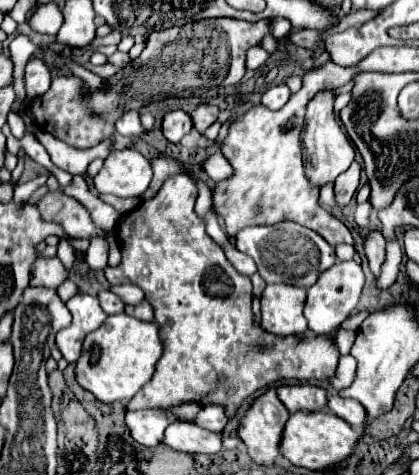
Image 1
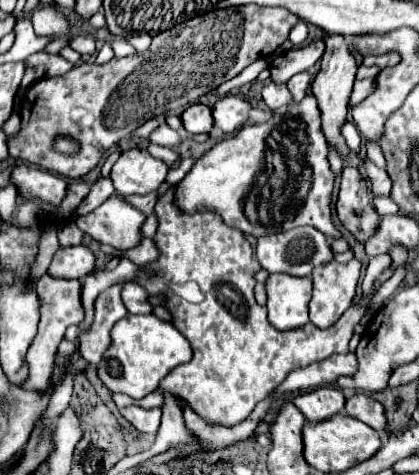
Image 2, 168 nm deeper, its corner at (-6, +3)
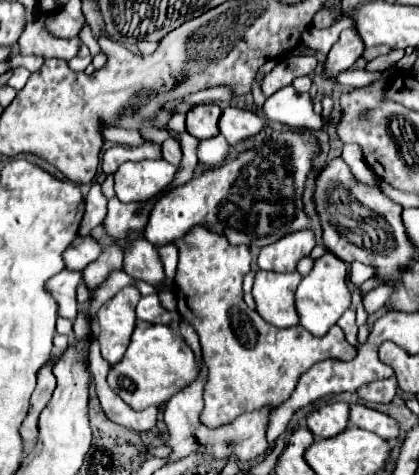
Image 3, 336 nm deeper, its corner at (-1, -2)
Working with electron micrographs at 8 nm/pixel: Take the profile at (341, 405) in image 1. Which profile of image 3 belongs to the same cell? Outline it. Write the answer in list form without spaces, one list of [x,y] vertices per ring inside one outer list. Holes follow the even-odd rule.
[[[352,404],[350,406],[350,424],[358,426],[362,430],[374,432],[384,440],[398,438],[398,432],[400,432],[398,424],[394,420],[390,420],[390,416],[386,416],[386,414],[378,412],[378,410],[366,408],[362,404]]]

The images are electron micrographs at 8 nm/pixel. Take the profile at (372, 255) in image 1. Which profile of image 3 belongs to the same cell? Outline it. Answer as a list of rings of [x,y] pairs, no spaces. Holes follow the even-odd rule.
[[[194,226],[186,236],[174,240],[174,246],[178,248],[180,260],[176,268],[174,278],[174,294],[178,300],[178,314],[182,322],[188,322],[202,346],[204,364],[208,368],[208,380],[204,384],[204,410],[200,414],[200,420],[206,428],[220,428],[230,422],[234,422],[242,412],[258,410],[266,404],[280,406],[284,400],[288,400],[290,392],[294,390],[298,378],[316,362],[338,358],[338,360],[352,360],[356,356],[356,348],[348,344],[340,326],[332,326],[326,336],[316,338],[302,326],[294,328],[274,328],[268,324],[256,310],[250,310],[246,302],[242,300],[242,278],[250,272],[252,254],[248,246],[232,246],[226,236],[216,234],[212,230],[206,230],[204,226]]]

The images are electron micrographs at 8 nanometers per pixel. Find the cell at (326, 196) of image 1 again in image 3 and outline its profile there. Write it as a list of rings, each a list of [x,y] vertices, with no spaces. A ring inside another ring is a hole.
[[[292,86],[280,88],[270,98],[266,98],[262,110],[264,110],[266,118],[272,122],[282,122],[282,124],[294,126],[294,128],[304,126],[304,128],[310,128],[314,132],[324,130],[322,116],[314,114],[310,96],[298,94]]]

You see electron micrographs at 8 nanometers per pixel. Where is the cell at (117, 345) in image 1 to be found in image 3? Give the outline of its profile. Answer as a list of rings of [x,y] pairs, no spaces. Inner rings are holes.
[[[136,322],[124,358],[112,366],[108,374],[110,388],[134,410],[158,406],[170,400],[186,384],[196,380],[196,362],[190,346],[178,338],[170,326]]]

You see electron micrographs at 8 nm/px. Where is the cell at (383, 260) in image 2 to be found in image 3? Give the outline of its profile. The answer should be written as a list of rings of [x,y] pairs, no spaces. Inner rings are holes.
[[[352,309],[344,312],[339,318],[337,325],[339,325],[345,333],[346,340],[355,348],[358,348],[358,327],[356,325],[356,313]]]

